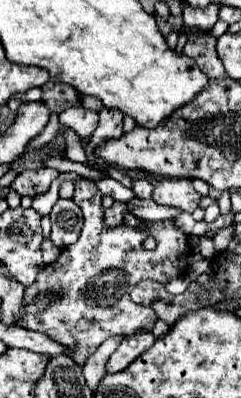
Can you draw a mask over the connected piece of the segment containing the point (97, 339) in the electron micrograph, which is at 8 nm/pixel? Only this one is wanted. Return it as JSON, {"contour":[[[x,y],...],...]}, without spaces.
{"contour":[[[76,181],[74,203],[84,213],[84,227],[78,241],[70,247],[64,247],[60,257],[46,265],[42,273],[36,277],[34,285],[26,287],[24,301],[34,303],[36,295],[40,293],[58,293],[60,297],[40,313],[40,315],[26,315],[18,321],[20,327],[44,333],[54,341],[70,347],[76,351],[74,361],[84,365],[86,357],[92,355],[100,343],[112,335],[128,337],[142,329],[152,331],[158,315],[154,309],[140,307],[128,299],[128,291],[138,285],[142,279],[152,279],[158,283],[168,283],[176,275],[176,261],[188,253],[188,237],[174,227],[172,221],[158,221],[150,223],[150,235],[156,239],[156,247],[152,251],[144,249],[144,239],[148,233],[134,231],[128,225],[120,225],[108,229],[98,215],[102,193],[98,187],[88,181]]]}

